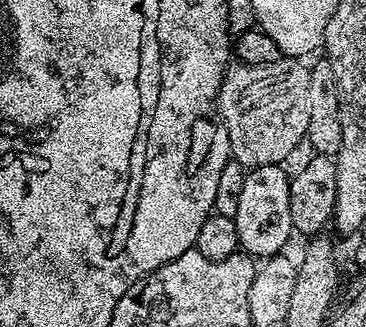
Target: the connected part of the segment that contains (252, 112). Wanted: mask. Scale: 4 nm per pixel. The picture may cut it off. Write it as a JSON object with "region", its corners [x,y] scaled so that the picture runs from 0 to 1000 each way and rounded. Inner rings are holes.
{"region":[[[768,177],[738,190],[735,196],[661,196],[637,193],[617,217],[612,217],[612,248],[601,257],[601,291],[596,297],[596,355],[607,370],[612,394],[623,404],[623,462],[631,486],[653,495],[669,520],[686,520],[705,508],[738,508],[740,502],[773,505],[776,486],[817,446],[842,413],[842,376],[847,373],[847,336],[836,336],[836,297],[847,278],[847,239],[842,235],[842,208],[833,205],[817,180]]]}

